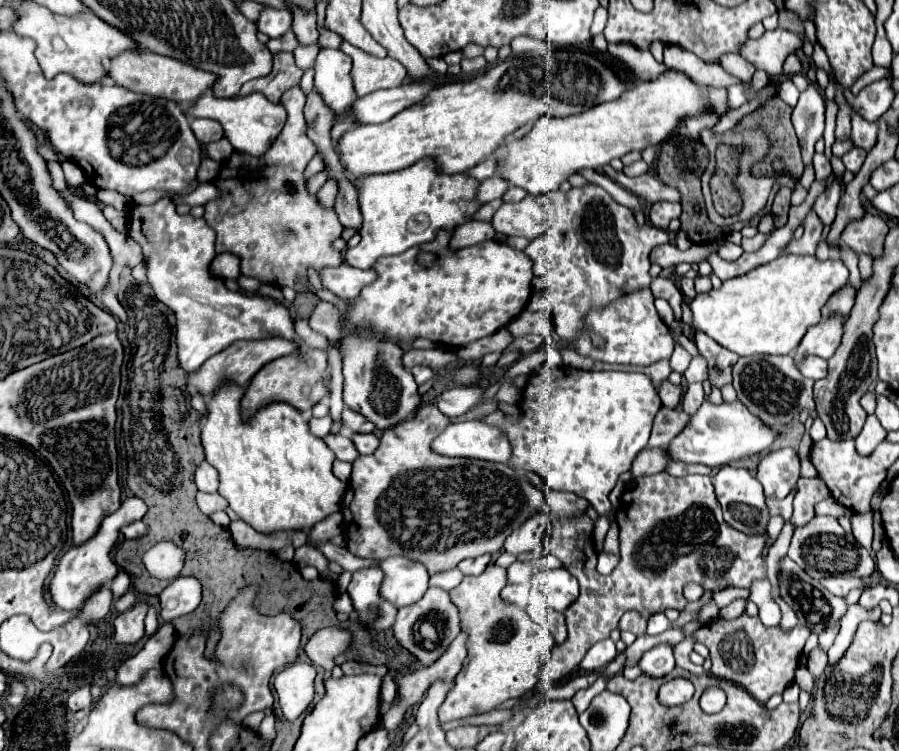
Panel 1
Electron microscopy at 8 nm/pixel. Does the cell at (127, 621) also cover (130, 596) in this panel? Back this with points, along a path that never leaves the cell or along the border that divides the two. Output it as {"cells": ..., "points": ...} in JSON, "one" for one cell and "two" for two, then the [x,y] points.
{"cells":"two","points":[[116,613],[122,613],[126,610],[129,610],[137,601],[141,599]]}

